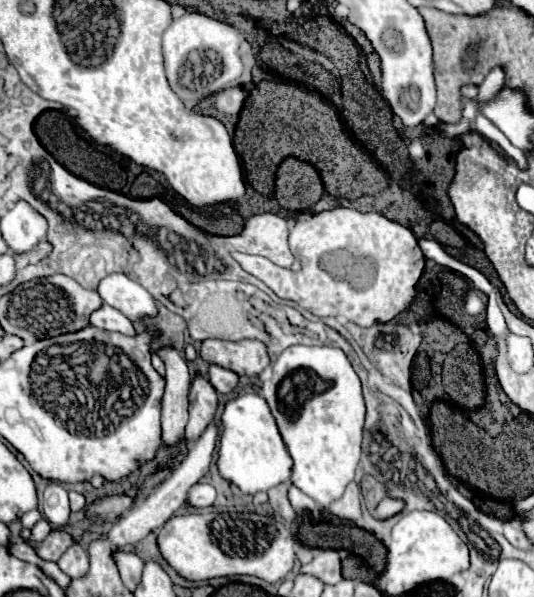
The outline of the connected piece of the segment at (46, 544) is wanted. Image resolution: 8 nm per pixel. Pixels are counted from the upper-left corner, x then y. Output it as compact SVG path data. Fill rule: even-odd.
M54 529L50 531L50 535L36 547L36 555L40 559L46 559L46 561L58 561L60 555L74 545L74 539L70 533L62 531L62 529Z

